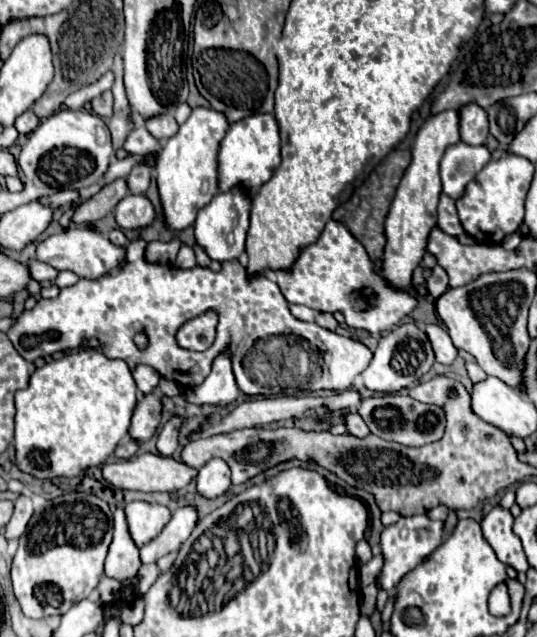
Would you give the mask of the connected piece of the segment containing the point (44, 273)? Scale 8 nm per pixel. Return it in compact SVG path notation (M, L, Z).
M30 259L26 265L28 265L30 273L32 273L32 279L36 279L36 281L40 281L40 283L42 283L42 281L54 281L56 275L58 275L56 269L52 269L50 265L44 265L44 263L36 261L36 259Z

